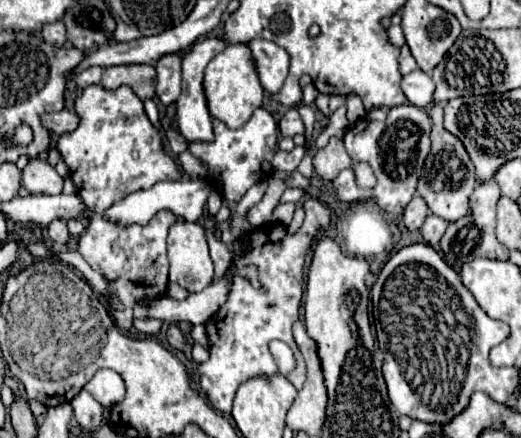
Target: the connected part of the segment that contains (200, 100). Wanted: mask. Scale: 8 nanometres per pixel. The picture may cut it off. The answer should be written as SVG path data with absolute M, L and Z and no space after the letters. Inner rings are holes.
M204 37L204 39L196 41L186 51L186 55L182 59L182 93L176 101L176 105L178 105L178 129L188 141L198 141L198 139L200 141L212 141L214 139L214 135L212 135L212 117L210 117L210 111L208 111L206 95L204 95L204 71L206 71L208 61L216 53L220 53L224 47L226 47L224 39Z

